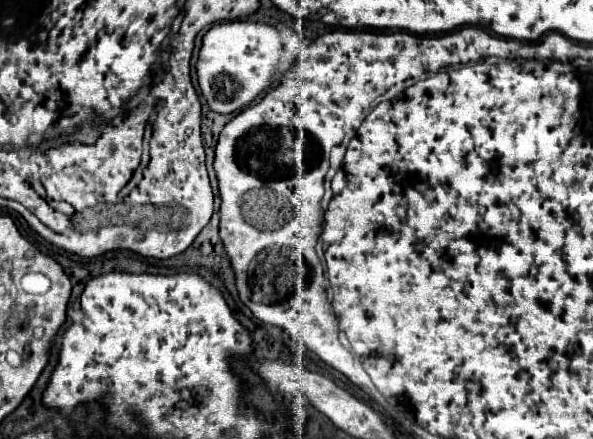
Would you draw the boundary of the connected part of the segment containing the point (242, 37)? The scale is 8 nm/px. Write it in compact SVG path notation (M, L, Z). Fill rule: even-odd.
M249 20L213 24L203 36L203 46L195 64L199 88L207 106L219 114L231 114L249 106L261 92L271 88L281 50L281 32L271 24Z

